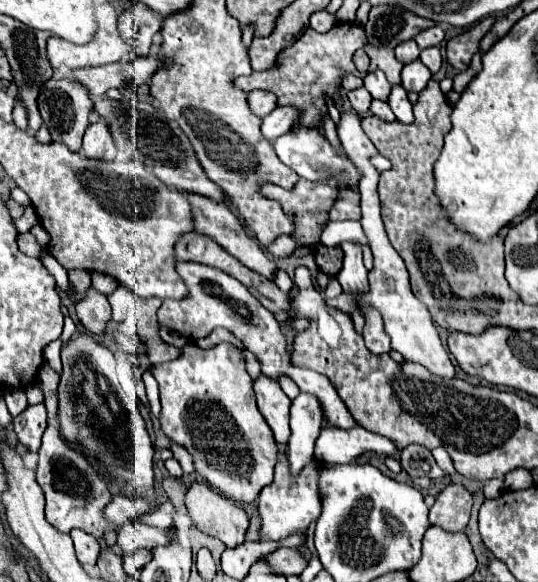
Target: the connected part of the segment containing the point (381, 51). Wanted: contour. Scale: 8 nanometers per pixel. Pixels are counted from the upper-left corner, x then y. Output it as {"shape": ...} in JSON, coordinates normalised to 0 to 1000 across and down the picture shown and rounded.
{"shape":[[[630,38],[604,58],[593,58],[582,48],[567,48],[567,55],[559,58],[556,69],[548,69],[548,76],[519,89],[511,113],[489,124],[467,124],[467,131],[444,131],[433,144],[437,151],[452,158],[470,158],[470,155],[507,158],[515,165],[519,182],[541,182],[556,189],[556,210],[548,210],[541,220],[548,227],[548,220],[567,220],[578,210],[593,210],[593,199],[608,192],[608,168],[615,168],[619,175],[634,172],[634,134],[641,127],[664,127],[652,96],[667,82],[688,86],[688,95],[691,95],[684,124],[708,120],[716,124],[719,137],[729,146],[742,144],[742,127],[745,127],[749,110],[738,107],[732,86],[682,79],[675,48],[652,38]]]}

